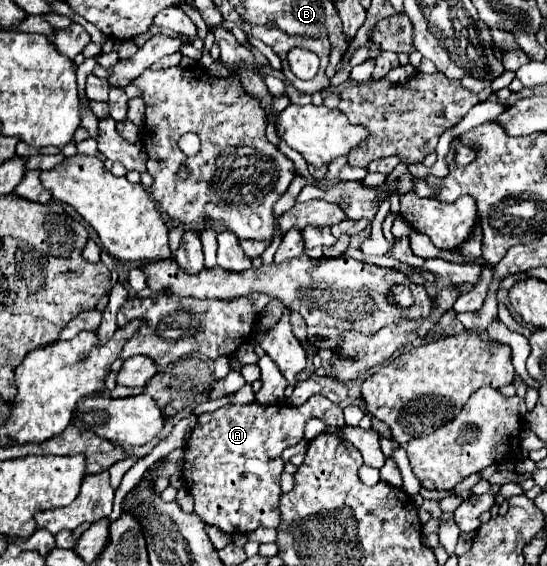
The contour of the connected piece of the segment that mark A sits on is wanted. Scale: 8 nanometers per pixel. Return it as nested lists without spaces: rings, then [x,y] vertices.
[[[324,395],[310,397],[304,405],[260,405],[258,401],[248,405],[226,405],[214,413],[198,417],[194,431],[190,433],[184,445],[184,467],[182,479],[186,489],[194,497],[194,511],[202,517],[204,523],[218,527],[228,535],[250,533],[258,527],[278,527],[280,525],[280,475],[284,471],[282,451],[304,439],[304,425],[310,417],[324,421],[326,425],[344,429],[342,409],[326,399]]]

